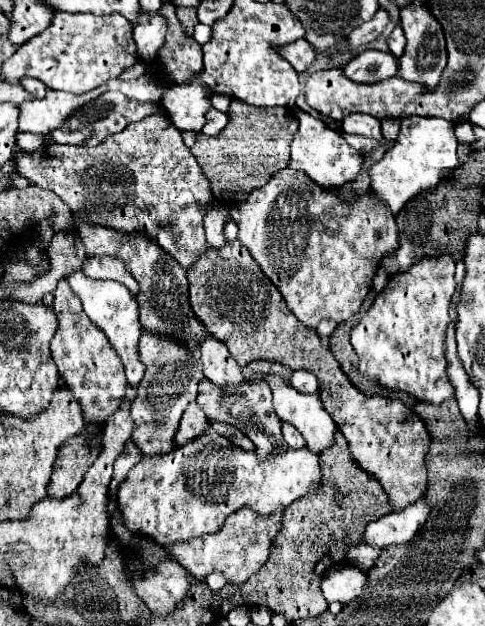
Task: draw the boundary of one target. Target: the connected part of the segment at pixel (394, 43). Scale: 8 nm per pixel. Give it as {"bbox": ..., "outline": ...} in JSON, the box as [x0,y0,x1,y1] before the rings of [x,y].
{"bbox":[386,27,406,57],"outline":[[[398,27],[390,33],[390,37],[386,39],[386,43],[388,43],[388,49],[390,49],[390,53],[392,53],[394,57],[402,57],[404,45],[406,45],[406,37],[404,37],[402,31],[398,31]]]}

